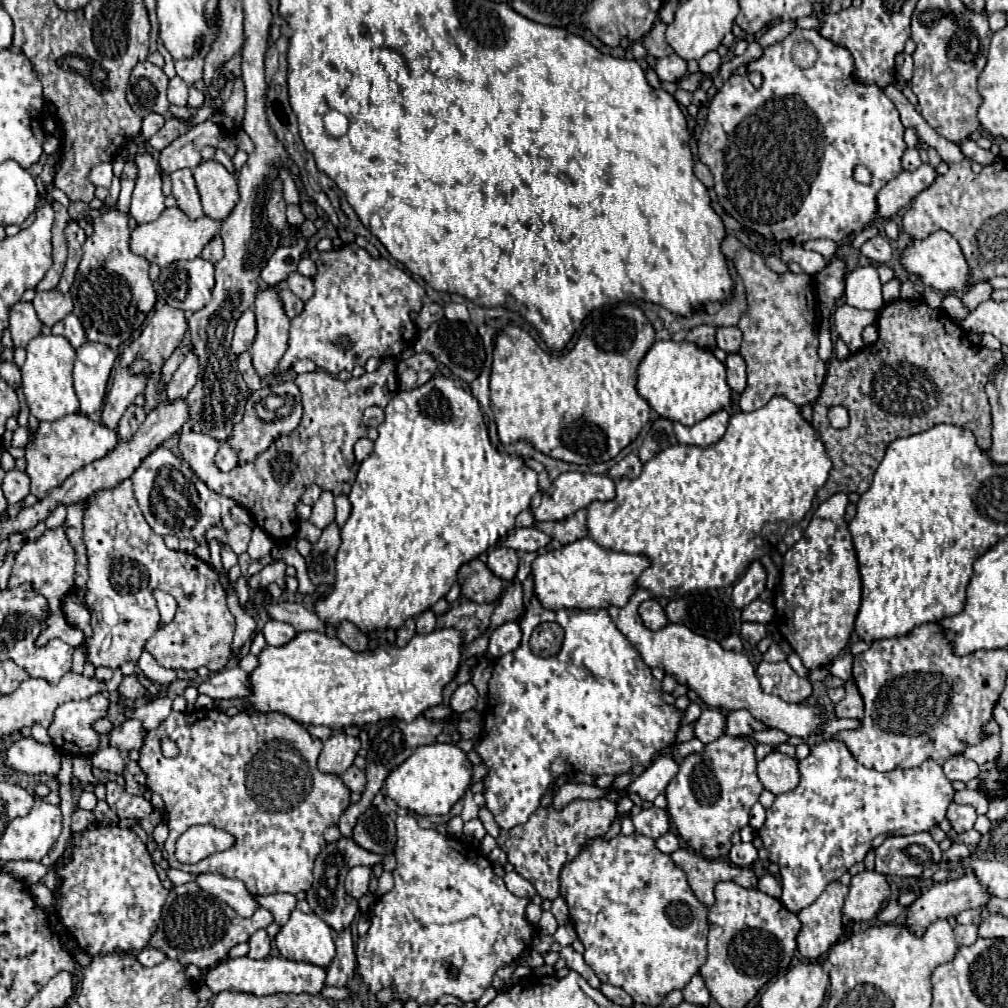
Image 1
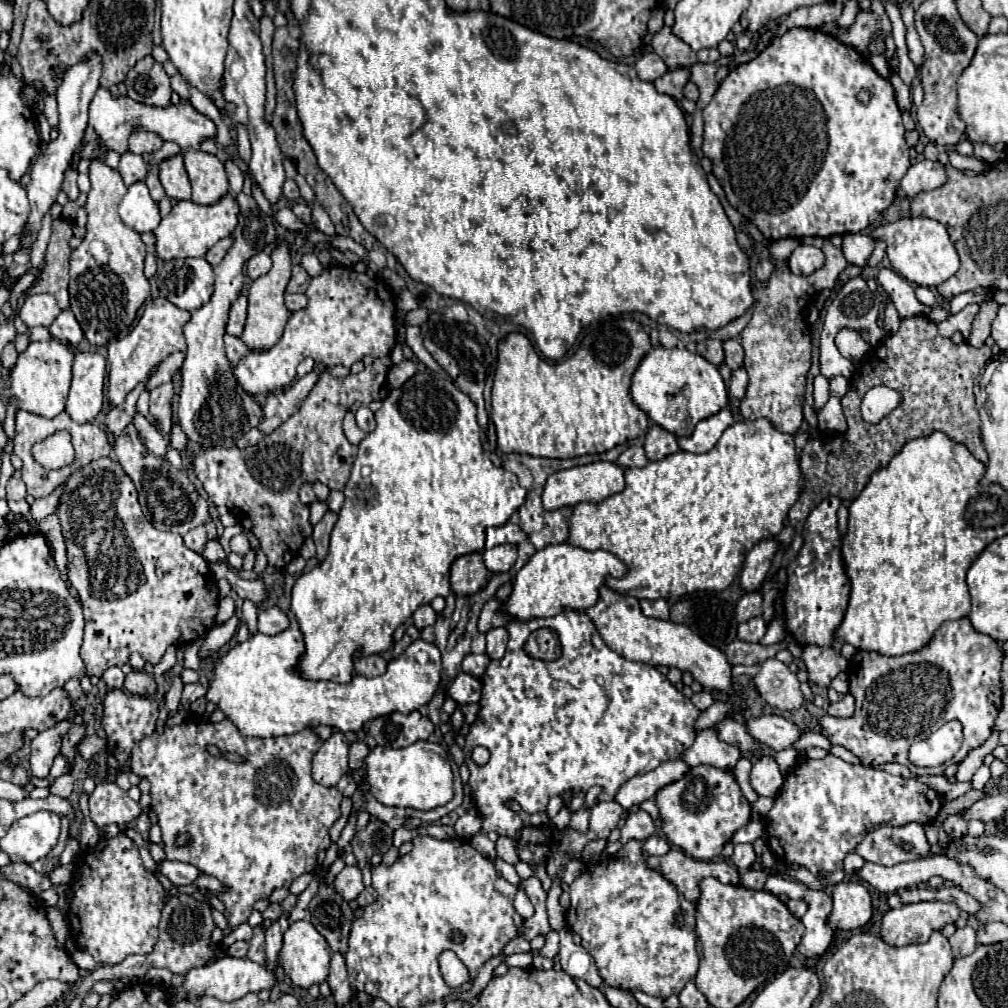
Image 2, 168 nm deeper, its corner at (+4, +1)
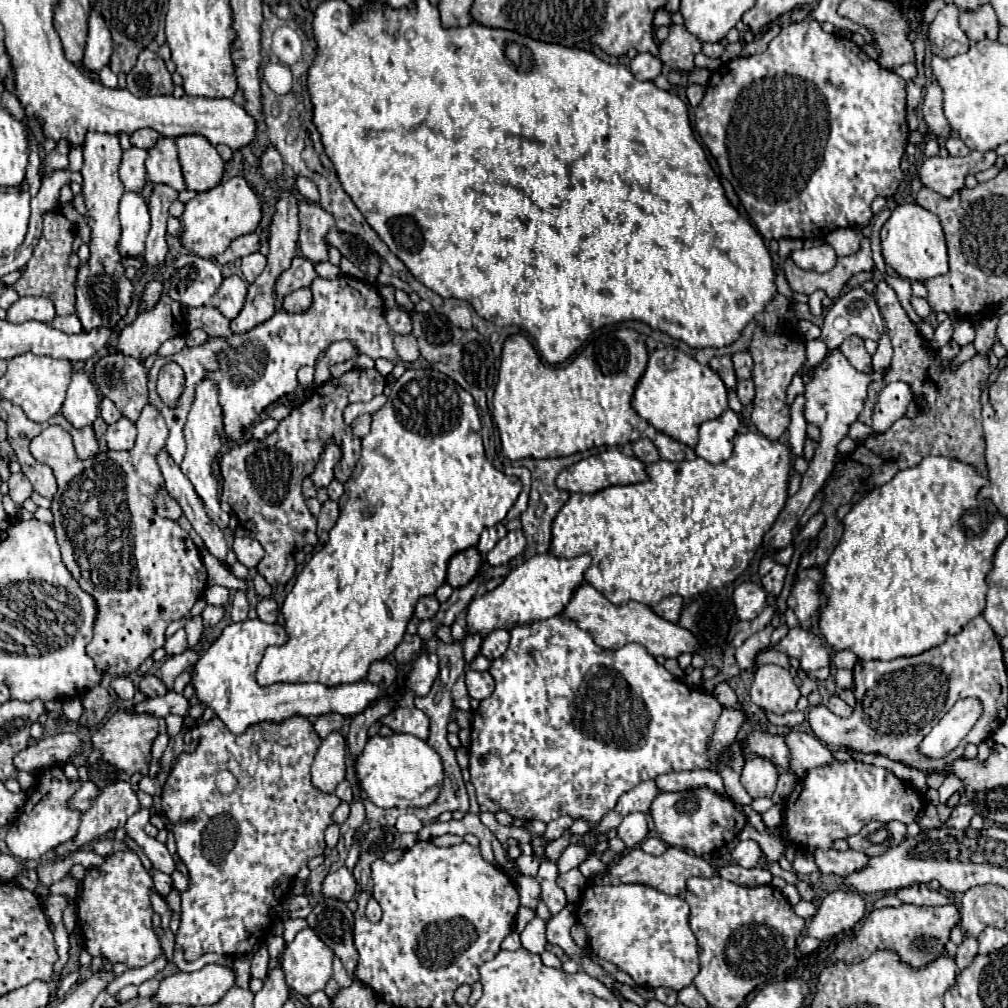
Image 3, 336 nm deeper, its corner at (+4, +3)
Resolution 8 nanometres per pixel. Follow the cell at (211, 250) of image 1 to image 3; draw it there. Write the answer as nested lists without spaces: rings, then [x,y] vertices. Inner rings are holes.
[[[249,233],[249,235],[237,237],[235,241],[231,241],[231,245],[221,255],[217,255],[215,261],[221,265],[227,265],[227,263],[233,263],[235,259],[241,259],[255,251],[259,251],[259,237],[257,237],[257,233]]]

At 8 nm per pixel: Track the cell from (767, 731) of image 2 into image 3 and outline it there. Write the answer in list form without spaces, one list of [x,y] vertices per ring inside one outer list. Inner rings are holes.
[[[789,729],[789,733],[785,733],[785,743],[789,747],[789,763],[791,763],[791,771],[801,777],[807,771],[819,767],[819,765],[827,765],[833,761],[831,751],[813,735],[807,735],[799,729]]]

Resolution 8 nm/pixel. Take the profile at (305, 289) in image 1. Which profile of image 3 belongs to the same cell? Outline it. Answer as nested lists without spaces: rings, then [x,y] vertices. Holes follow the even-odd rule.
[[[297,255],[291,263],[291,267],[287,271],[283,271],[283,275],[277,279],[277,285],[275,285],[275,291],[279,297],[285,297],[289,293],[293,293],[295,289],[301,289],[301,287],[309,287],[311,281],[317,277],[315,269],[313,269],[313,263],[301,255]]]

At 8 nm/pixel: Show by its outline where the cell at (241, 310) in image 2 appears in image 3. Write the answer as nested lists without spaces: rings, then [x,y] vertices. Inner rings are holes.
[[[231,275],[217,289],[217,293],[215,293],[215,307],[227,319],[233,321],[239,315],[239,311],[243,309],[245,297],[247,297],[247,283],[241,277]]]

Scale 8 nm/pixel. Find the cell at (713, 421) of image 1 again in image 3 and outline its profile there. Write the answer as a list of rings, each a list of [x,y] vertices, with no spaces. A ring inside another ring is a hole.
[[[727,409],[721,417],[713,421],[701,423],[695,453],[711,463],[721,463],[729,459],[737,429],[739,429],[739,417],[731,409]]]

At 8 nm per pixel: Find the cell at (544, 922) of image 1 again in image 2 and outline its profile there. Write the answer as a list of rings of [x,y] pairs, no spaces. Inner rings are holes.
[[[549,931],[545,937],[547,937],[547,943],[541,949],[541,955],[547,957],[547,959],[553,959],[559,953],[559,933],[557,931]]]

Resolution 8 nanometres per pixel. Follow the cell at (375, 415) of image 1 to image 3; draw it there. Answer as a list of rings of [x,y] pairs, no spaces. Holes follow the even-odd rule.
[[[365,413],[365,415],[359,415],[353,423],[351,423],[351,429],[355,435],[359,437],[365,437],[369,433],[369,427],[371,427],[371,415]]]

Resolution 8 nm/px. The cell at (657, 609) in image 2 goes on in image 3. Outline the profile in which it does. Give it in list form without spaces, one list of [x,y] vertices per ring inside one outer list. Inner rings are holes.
[[[671,595],[671,597],[665,597],[661,599],[657,605],[653,605],[653,613],[657,613],[659,617],[671,621],[671,623],[677,623],[679,619],[679,613],[681,613],[681,607],[683,607],[683,599],[679,595]]]

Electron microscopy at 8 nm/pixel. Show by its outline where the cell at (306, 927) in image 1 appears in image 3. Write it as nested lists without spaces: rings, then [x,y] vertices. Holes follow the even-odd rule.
[[[301,929],[287,945],[283,955],[283,973],[289,989],[309,997],[323,989],[331,979],[333,951],[315,935],[313,929]]]

